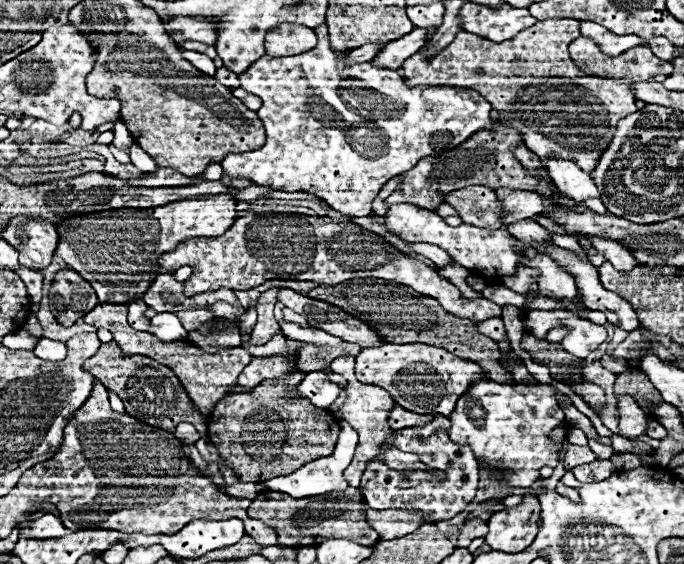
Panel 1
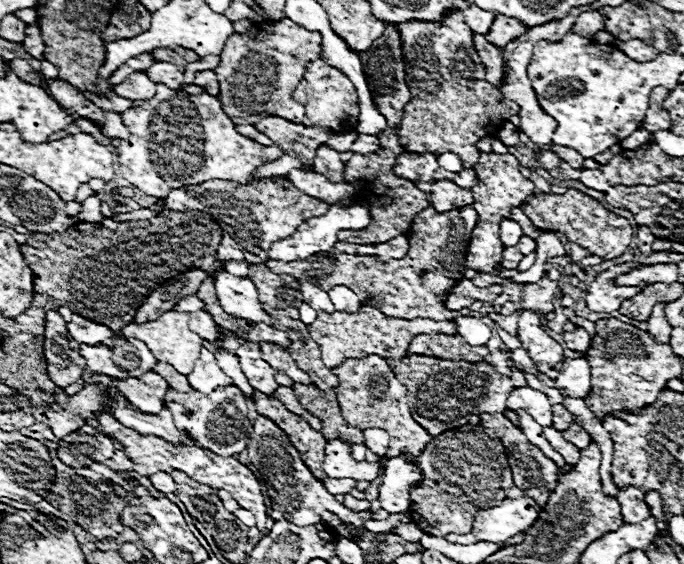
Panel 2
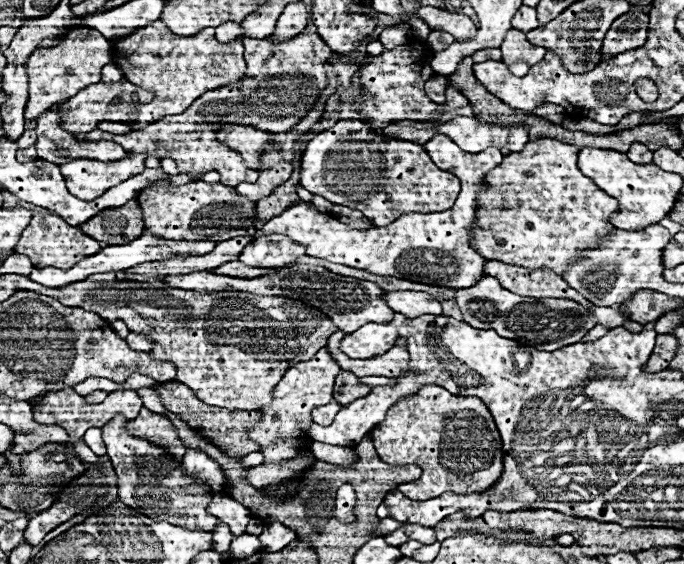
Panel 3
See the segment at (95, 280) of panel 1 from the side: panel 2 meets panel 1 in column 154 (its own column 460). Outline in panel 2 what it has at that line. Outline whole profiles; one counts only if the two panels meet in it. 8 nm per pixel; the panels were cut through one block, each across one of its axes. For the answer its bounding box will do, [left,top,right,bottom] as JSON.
[264,206,478,320]

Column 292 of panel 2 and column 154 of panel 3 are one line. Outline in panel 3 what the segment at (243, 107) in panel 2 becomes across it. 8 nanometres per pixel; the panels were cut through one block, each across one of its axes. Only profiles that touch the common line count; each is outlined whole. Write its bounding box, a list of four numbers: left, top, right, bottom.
[112,20,246,128]

